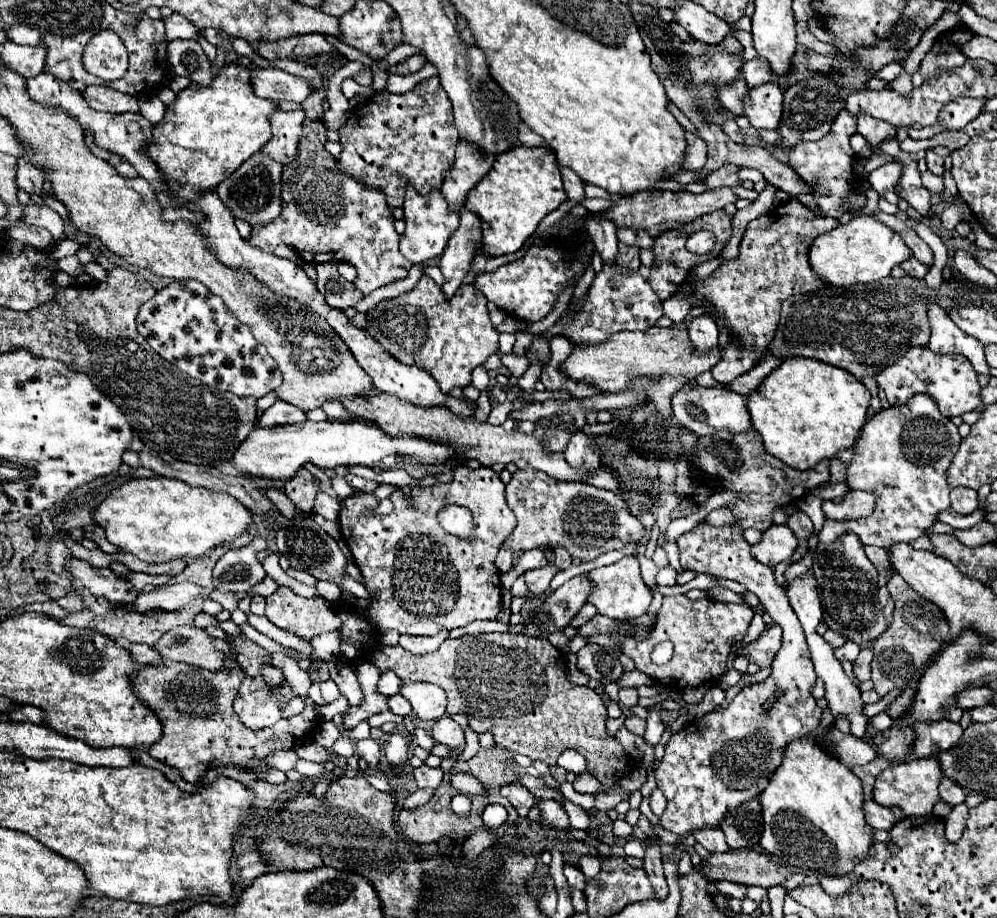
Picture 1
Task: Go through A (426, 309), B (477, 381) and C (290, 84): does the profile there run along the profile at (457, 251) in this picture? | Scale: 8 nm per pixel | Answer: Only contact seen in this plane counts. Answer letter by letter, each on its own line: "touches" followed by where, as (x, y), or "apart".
A: touches (452, 295)
B: apart
C: apart

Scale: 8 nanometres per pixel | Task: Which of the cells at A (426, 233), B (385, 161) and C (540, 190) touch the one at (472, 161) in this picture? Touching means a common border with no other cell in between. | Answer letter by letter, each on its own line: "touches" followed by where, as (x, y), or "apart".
A: touches (445, 200)
B: touches (452, 163)
C: touches (478, 181)

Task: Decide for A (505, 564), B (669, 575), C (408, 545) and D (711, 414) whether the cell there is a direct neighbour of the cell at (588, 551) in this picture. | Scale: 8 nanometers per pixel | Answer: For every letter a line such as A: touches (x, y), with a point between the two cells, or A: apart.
A: touches (510, 549)
B: apart
C: touches (512, 512)
D: apart

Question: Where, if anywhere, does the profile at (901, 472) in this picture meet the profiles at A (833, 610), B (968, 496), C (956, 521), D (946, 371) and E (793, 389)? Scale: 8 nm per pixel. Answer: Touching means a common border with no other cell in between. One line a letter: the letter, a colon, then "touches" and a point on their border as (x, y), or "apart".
A: touches (841, 536)
B: touches (949, 499)
C: touches (941, 511)
D: touches (931, 397)
E: touches (860, 431)

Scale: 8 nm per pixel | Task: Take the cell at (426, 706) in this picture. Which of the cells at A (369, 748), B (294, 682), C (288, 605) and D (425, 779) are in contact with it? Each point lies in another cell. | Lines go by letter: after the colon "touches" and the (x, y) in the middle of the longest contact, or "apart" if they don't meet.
A: apart
B: apart
C: touches (434, 684)
D: apart

